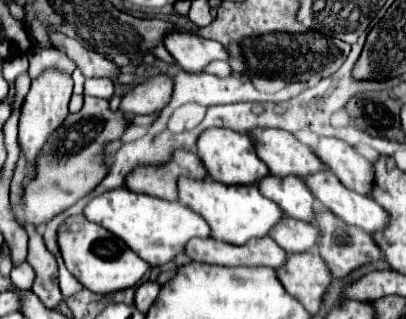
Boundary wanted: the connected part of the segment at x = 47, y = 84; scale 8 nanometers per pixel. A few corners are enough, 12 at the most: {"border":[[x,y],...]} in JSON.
{"border":[[43,70],[21,106],[18,143],[27,176],[47,136],[63,124],[71,74]]}

